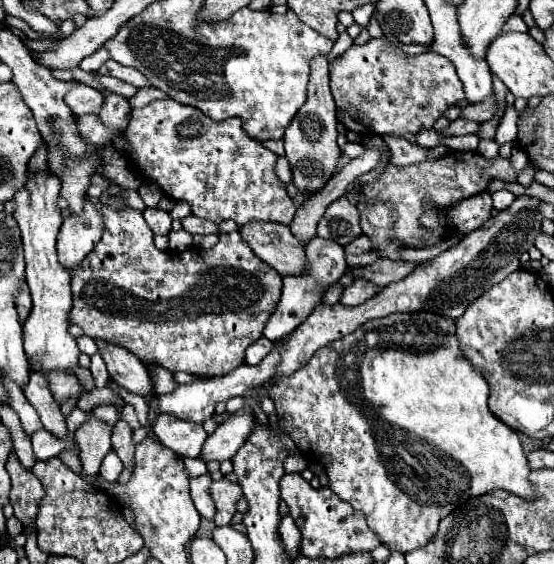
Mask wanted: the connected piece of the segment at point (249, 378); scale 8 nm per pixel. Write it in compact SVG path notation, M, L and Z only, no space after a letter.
M276 342L274 350L258 364L258 366L240 366L236 370L232 370L228 376L220 376L220 378L208 378L208 380L194 380L190 384L180 384L176 386L170 394L162 394L162 396L156 396L158 398L158 408L156 408L156 416L160 414L168 414L168 416L174 416L178 420L190 420L190 422L196 422L196 424L202 424L206 418L214 416L214 406L218 402L226 402L234 396L244 396L250 388L256 388L260 386L262 382L270 380L274 376L274 368L280 360L280 346L282 342Z

